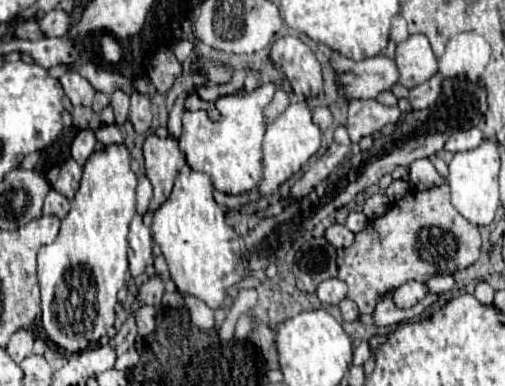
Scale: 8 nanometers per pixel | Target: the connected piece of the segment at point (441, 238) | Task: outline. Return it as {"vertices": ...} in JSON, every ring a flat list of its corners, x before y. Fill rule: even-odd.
{"vertices":[[442,184,424,192,408,192,384,216,370,220,368,226,356,234,354,244,342,250,342,256,338,250,338,278,348,284,348,298,358,304,360,312,372,314,372,302,376,302,380,294,388,294,408,280,426,282,434,274,456,272,456,266,458,270,466,270,480,258,480,246,482,240,478,228,460,216,450,202,448,184]]}

